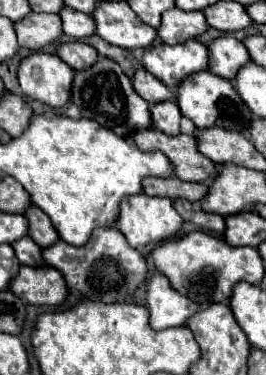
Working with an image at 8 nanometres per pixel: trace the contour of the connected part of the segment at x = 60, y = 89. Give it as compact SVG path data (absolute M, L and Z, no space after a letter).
M39 51L19 61L17 81L27 97L51 107L61 107L69 101L73 73L75 71L57 55Z

